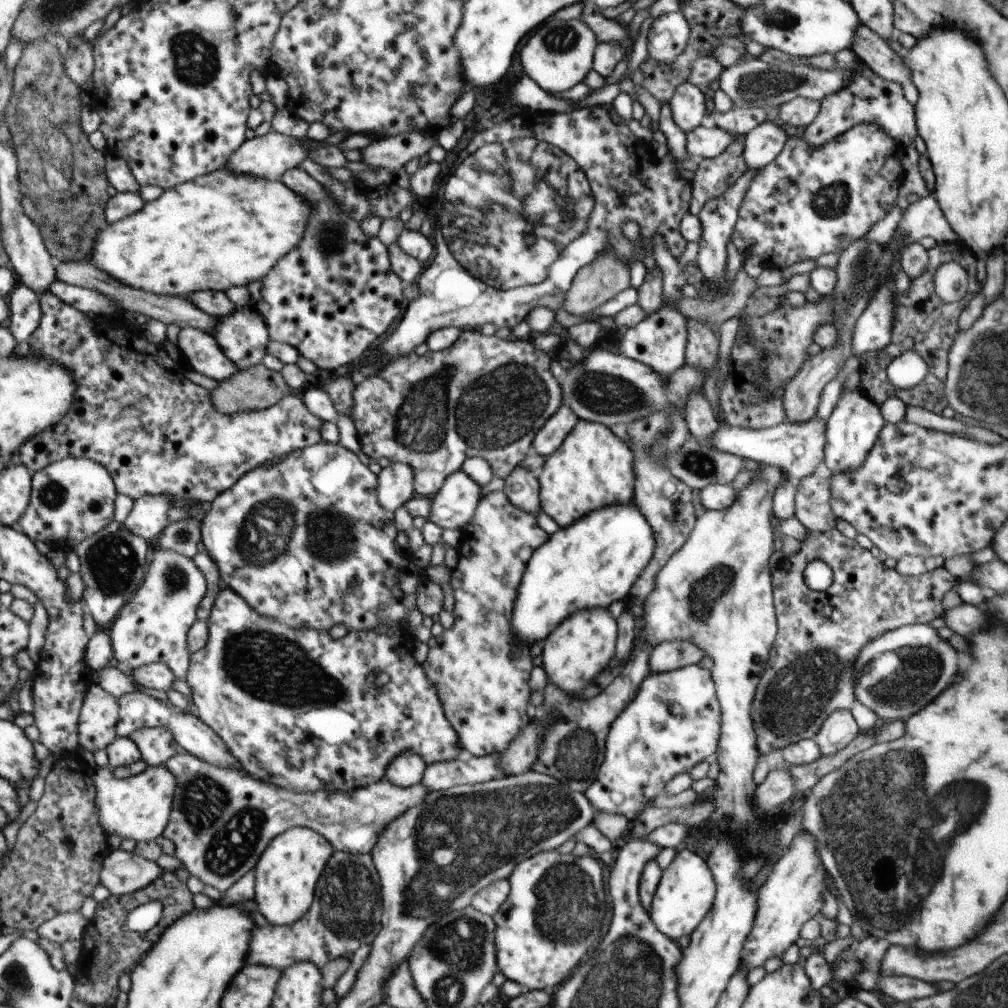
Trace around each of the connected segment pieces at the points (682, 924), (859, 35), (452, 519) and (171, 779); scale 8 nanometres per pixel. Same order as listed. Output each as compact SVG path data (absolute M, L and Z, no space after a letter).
M684 849L677 852L669 866L662 870L652 904L650 905L651 919L655 921L656 928L667 934L672 940L688 936L695 932L700 923L711 912L716 896L715 877L706 862Z
M860 24L860 28L856 28L852 49L860 61L872 68L878 76L898 82L904 90L906 100L915 104L919 94L912 84L912 72L904 66L904 58L892 50L890 42L887 43L868 26Z
M462 470L456 471L432 498L428 521L443 529L461 529L471 522L483 499L483 487Z
M167 764L148 766L146 772L136 776L118 778L114 769L96 767L98 786L98 810L100 820L108 836L116 834L122 838L133 838L138 843L152 841L164 835L175 811L178 776L172 774Z

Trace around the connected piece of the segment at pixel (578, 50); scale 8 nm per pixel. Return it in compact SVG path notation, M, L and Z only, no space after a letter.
M552 17L531 33L518 50L522 72L546 92L558 94L570 90L592 70L592 56L598 41L596 33L582 19Z

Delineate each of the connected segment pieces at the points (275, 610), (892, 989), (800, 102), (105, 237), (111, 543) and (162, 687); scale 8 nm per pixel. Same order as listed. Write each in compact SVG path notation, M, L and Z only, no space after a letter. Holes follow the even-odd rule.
M325 440L304 450L294 451L294 454L285 459L252 470L240 479L234 488L220 495L214 503L210 504L208 516L204 519L203 541L212 558L218 563L223 580L228 587L239 592L240 596L246 598L262 616L276 616L276 620L284 620L288 626L292 624L292 628L320 628L320 630L332 630L340 622L346 622L352 630L400 625L401 622L407 622L410 613L417 608L416 588L420 588L420 583L424 584L430 580L426 569L419 569L416 564L410 566L410 558L402 556L396 550L394 538L398 536L399 529L396 528L395 512L384 509L378 502L378 487L379 477L368 468L363 455L348 450L344 445L332 444ZM406 574L410 574L412 579L408 584L392 584L398 580L406 580Z
M886 976L876 982L877 992L889 996L897 1002L918 1000L936 994L939 990L932 983L910 976Z
M796 97L778 107L778 121L803 130L815 122L821 110L821 101Z
M224 170L212 172L206 176L201 176L196 180L179 185L176 188L167 190L161 197L155 201L148 201L144 210L141 210L136 216L130 216L125 218L116 224L107 224L100 232L100 238L96 242L96 248L94 248L94 262L100 270L108 272L112 278L120 280L122 284L126 286L132 286L132 288L142 288L146 292L156 292L160 296L190 296L198 290L220 290L226 292L230 290L232 286L246 286L249 287L253 282L258 280L264 280L278 264L284 256L288 256L294 248L298 248L306 236L306 230L308 230L308 224L310 224L310 218L312 218L312 204L306 202L306 198L294 192L292 188L288 186L283 180L264 180L264 178L256 178L256 176L246 176L246 174L228 174Z
M114 521L79 544L76 553L81 560L81 576L85 581L84 598L99 630L110 630L122 609L134 600L150 572L153 543L134 534L125 523Z
M164 662L133 670L135 681L144 690L166 696L178 680L178 675Z

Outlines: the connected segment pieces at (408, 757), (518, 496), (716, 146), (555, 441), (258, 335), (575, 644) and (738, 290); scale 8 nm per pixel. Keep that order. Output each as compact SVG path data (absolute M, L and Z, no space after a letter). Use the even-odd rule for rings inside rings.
M404 752L403 755L396 756L388 767L385 779L398 788L408 788L422 782L426 767L426 763L418 754Z
M520 464L504 480L503 491L511 498L512 504L516 504L516 508L520 508L520 510L538 515L541 504L539 499L540 484L537 474Z
M698 127L687 134L687 154L696 160L712 159L720 156L730 144L734 135L724 129Z
M567 403L560 407L547 423L544 424L542 430L535 436L533 453L540 454L540 456L548 456L554 454L559 446L562 446L564 438L572 432L572 428L576 426L580 418L570 410Z
M249 304L236 308L234 314L230 312L228 316L218 317L218 320L220 320L220 324L212 332L212 336L220 341L220 346L222 346L224 352L227 352L227 355L239 365L242 371L261 366L265 362L269 355L268 346L270 346L273 338L267 318L258 309Z
M587 608L568 616L568 620L563 620L551 632L552 636L544 640L540 657L544 658L541 659L544 662L541 666L544 666L548 682L572 697L582 694L582 690L588 684L594 684L596 676L609 668L608 664L612 664L616 638L619 638L618 629L614 616L606 608ZM546 650L548 656L544 656Z
M744 267L738 270L732 288L716 298L716 300L693 299L690 297L680 298L676 302L678 312L682 312L687 319L700 320L720 336L721 325L733 316L740 317L751 294L756 290L756 279L750 277Z

